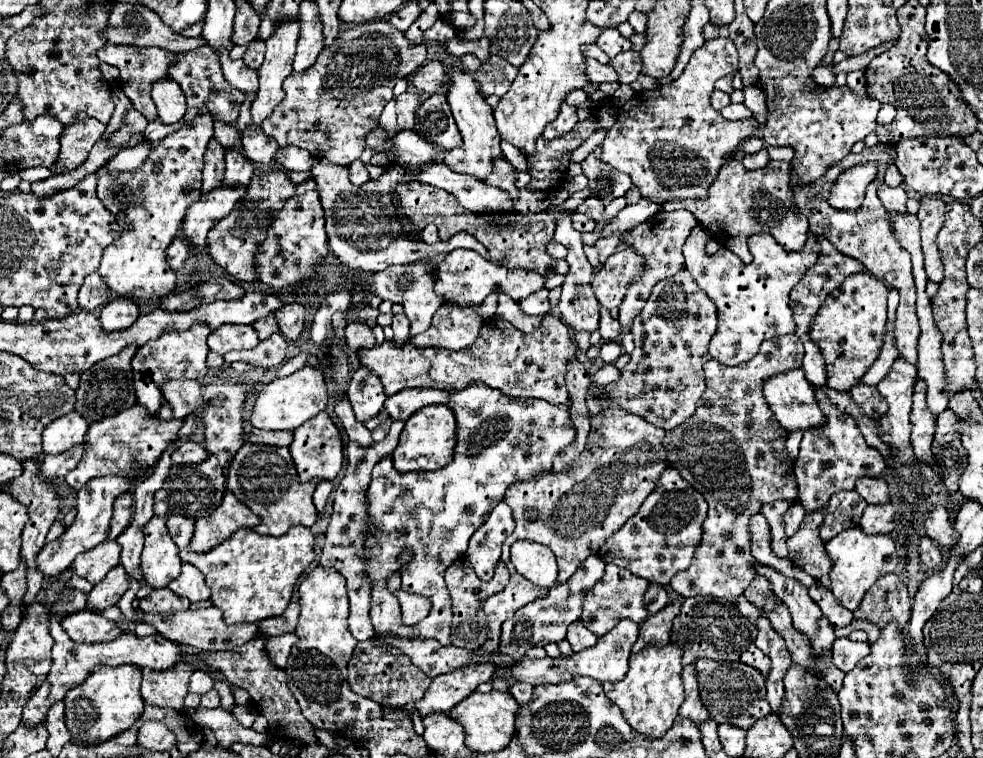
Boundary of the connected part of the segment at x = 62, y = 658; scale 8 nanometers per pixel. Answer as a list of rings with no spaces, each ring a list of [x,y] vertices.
[[[49,616],[49,632],[55,640],[53,646],[53,666],[49,676],[45,678],[45,682],[37,688],[37,692],[29,698],[25,710],[23,710],[23,722],[29,726],[35,726],[39,722],[45,720],[47,710],[53,702],[63,700],[65,692],[79,686],[87,674],[93,670],[93,666],[97,664],[107,664],[107,666],[121,666],[121,664],[135,664],[141,668],[153,668],[153,670],[165,670],[165,668],[173,668],[173,664],[179,664],[181,660],[185,660],[185,654],[179,650],[177,644],[173,644],[171,640],[165,640],[161,634],[153,634],[153,636],[145,636],[145,638],[137,638],[131,632],[123,632],[119,638],[105,642],[105,644],[77,644],[73,642],[67,632],[61,628],[57,616]]]

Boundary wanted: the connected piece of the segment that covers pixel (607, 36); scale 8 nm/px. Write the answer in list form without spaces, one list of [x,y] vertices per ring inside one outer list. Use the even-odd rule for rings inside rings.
[[[617,28],[603,30],[601,36],[597,38],[597,44],[603,48],[603,52],[605,52],[609,58],[613,58],[613,56],[617,56],[617,54],[621,54],[621,52],[625,52],[625,50],[631,50],[631,46],[633,46],[631,40],[623,38],[623,36],[619,34]]]

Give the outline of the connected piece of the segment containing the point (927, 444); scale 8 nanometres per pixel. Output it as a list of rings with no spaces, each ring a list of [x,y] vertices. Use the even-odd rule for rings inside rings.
[[[919,380],[915,384],[915,394],[913,394],[913,410],[911,410],[911,422],[913,422],[913,432],[911,432],[911,444],[915,450],[917,460],[933,464],[933,454],[931,454],[931,442],[935,434],[935,416],[927,410],[925,404],[925,382]]]

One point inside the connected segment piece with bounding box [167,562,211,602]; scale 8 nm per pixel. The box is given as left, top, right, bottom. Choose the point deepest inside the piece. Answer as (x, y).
(191, 584)

